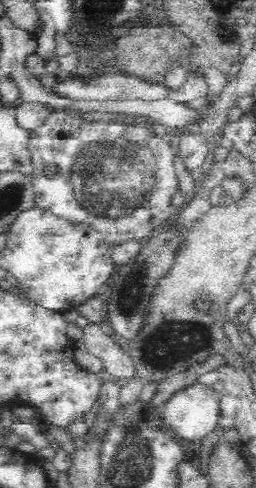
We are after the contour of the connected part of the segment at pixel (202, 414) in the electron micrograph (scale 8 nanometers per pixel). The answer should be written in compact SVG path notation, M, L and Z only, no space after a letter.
M196 380L181 390L174 392L165 402L162 423L175 436L183 440L199 440L213 433L218 426L221 397L213 387L201 384Z

